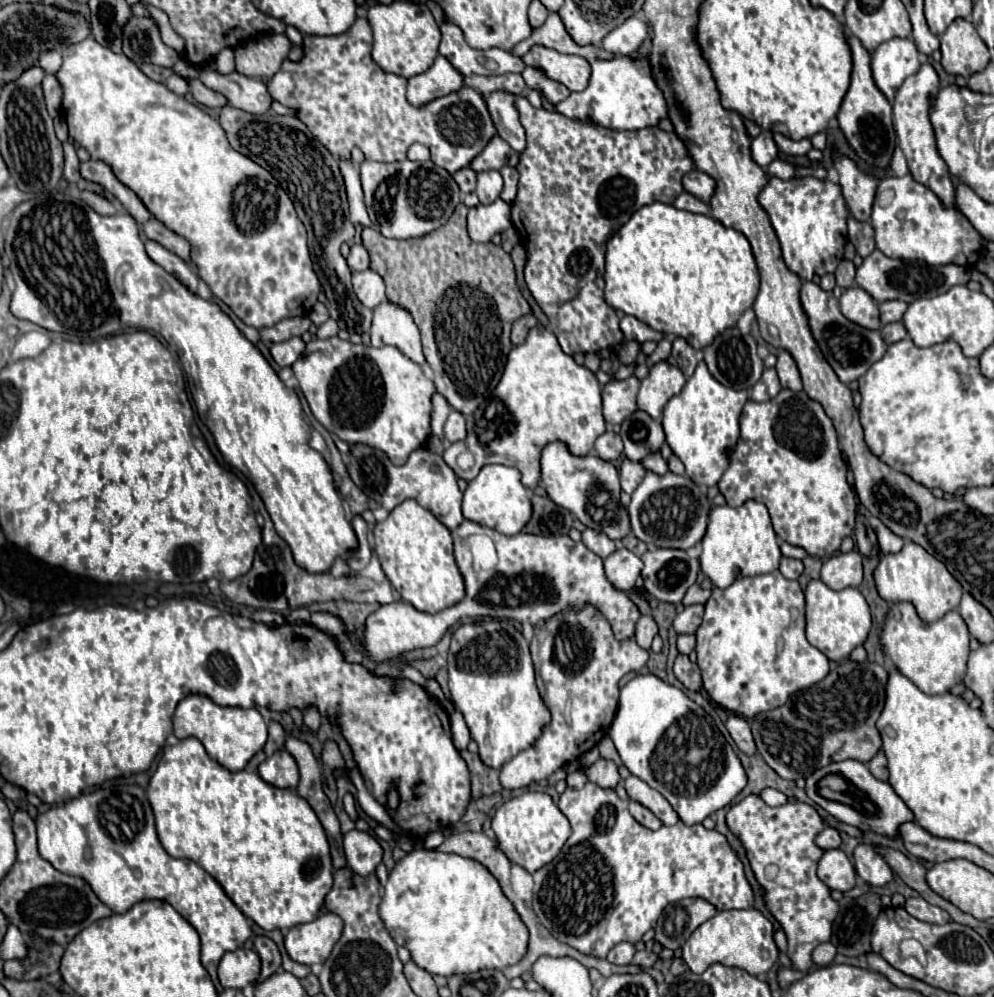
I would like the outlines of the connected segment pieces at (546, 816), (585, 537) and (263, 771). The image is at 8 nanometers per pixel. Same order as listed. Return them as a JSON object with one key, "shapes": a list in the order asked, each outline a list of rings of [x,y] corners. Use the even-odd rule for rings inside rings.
{"shapes":[[[[527,791],[519,797],[505,801],[497,809],[491,827],[497,835],[501,851],[509,857],[509,861],[521,865],[529,873],[535,873],[551,859],[555,859],[571,835],[571,825],[567,817],[559,811],[559,807],[547,793],[537,793],[537,791]]],[[[585,529],[581,533],[581,541],[601,559],[605,559],[607,555],[611,555],[617,549],[615,541],[611,541],[603,531],[595,531],[595,529]]],[[[279,749],[275,751],[271,757],[267,757],[261,765],[259,765],[259,775],[275,785],[275,787],[287,787],[287,789],[295,789],[299,783],[299,771],[297,771],[297,763],[291,757],[289,751]]]]}

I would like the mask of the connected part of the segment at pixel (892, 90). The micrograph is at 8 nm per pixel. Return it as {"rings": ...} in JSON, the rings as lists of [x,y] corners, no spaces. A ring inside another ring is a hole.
{"rings":[[[889,39],[871,53],[871,71],[879,91],[893,103],[901,83],[921,67],[919,51],[911,39]]]}

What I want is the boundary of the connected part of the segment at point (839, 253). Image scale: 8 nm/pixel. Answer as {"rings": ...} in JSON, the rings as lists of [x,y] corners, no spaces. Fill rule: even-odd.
{"rings":[[[813,175],[793,177],[789,181],[769,177],[769,183],[759,193],[759,203],[769,213],[773,229],[779,237],[785,265],[801,279],[833,273],[843,261],[847,241],[849,209],[841,195],[841,187],[831,181],[821,181]]]}

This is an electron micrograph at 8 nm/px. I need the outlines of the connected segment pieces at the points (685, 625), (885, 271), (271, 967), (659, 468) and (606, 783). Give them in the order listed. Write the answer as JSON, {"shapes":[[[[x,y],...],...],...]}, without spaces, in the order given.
{"shapes":[[[[689,605],[673,619],[673,629],[677,631],[677,635],[695,633],[699,629],[701,617],[703,617],[703,605]]],[[[875,249],[871,255],[867,255],[863,259],[863,265],[857,267],[857,275],[855,275],[855,283],[859,287],[863,287],[877,303],[889,301],[889,299],[899,299],[905,303],[913,303],[917,299],[923,297],[935,297],[941,295],[945,291],[949,291],[949,287],[955,285],[967,285],[969,281],[969,271],[965,267],[959,265],[941,265],[941,267],[933,267],[927,263],[919,263],[919,261],[903,261],[903,259],[891,259],[887,255],[883,255],[879,249]]],[[[255,935],[253,945],[255,945],[255,951],[259,953],[261,963],[263,963],[259,981],[265,981],[267,977],[271,977],[273,973],[277,973],[281,969],[281,955],[279,955],[277,945],[267,935]]],[[[649,453],[649,455],[643,457],[639,463],[641,463],[645,469],[651,469],[651,471],[655,471],[655,473],[659,473],[659,475],[663,475],[663,473],[669,471],[669,469],[667,469],[667,461],[661,457],[661,453]]],[[[599,759],[597,763],[593,763],[587,769],[587,775],[589,775],[589,781],[593,781],[601,787],[615,787],[619,783],[617,765],[613,761],[607,761],[607,759]]]]}

